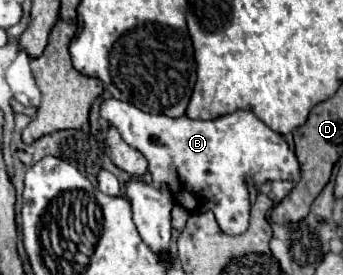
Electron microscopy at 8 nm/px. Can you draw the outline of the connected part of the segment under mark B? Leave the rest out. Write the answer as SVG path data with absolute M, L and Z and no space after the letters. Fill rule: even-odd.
M105 99L101 117L117 127L127 145L145 155L155 187L167 185L175 203L191 213L213 211L221 231L227 235L245 233L249 225L251 205L245 177L253 177L255 185L281 179L297 183L301 177L299 161L287 141L251 111L235 111L211 121L193 121L185 115L173 119L145 113L125 101Z

